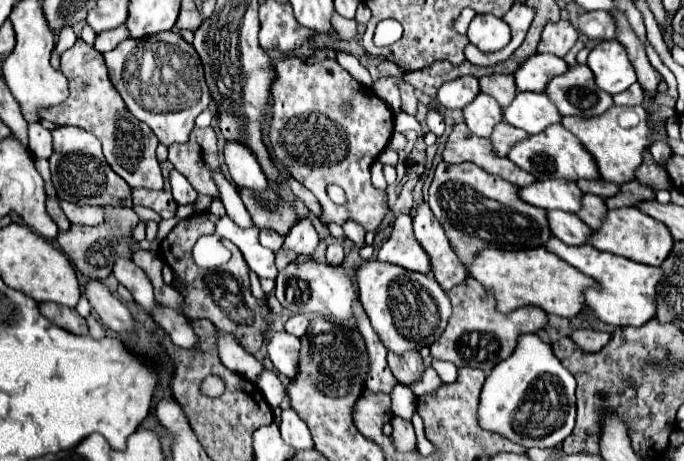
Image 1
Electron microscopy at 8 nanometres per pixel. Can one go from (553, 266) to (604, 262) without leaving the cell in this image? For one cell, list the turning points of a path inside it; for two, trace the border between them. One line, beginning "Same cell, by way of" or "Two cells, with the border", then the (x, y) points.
Two cells, with the border (546, 248), (551, 253), (555, 253), (555, 255), (564, 259), (575, 269), (581, 271), (581, 273), (591, 276), (598, 283)

